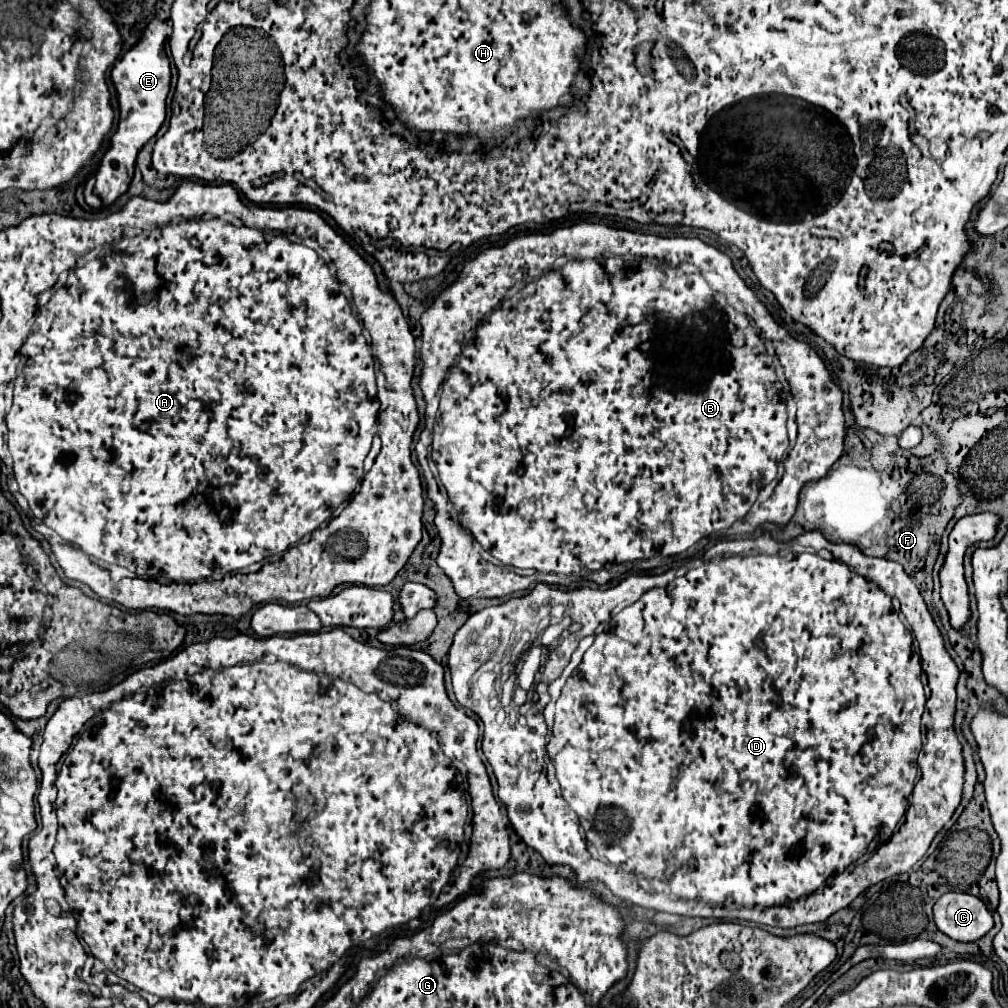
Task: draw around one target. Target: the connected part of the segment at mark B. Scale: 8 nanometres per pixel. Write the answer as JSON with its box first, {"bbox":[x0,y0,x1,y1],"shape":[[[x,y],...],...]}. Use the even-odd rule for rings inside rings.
{"bbox":[416,221,846,600],"shape":[[[582,221],[576,223],[572,226],[568,227],[559,227],[551,233],[541,233],[534,232],[530,234],[525,234],[522,236],[512,237],[504,246],[490,246],[490,248],[486,248],[486,250],[482,250],[474,260],[470,260],[470,262],[466,262],[464,264],[464,268],[462,268],[462,272],[458,274],[458,278],[456,278],[456,282],[454,284],[450,284],[440,296],[436,296],[434,298],[434,302],[432,302],[432,306],[420,316],[420,324],[422,324],[422,348],[420,348],[420,366],[422,366],[422,374],[420,374],[420,388],[422,388],[422,392],[424,392],[424,400],[426,400],[426,422],[424,422],[424,432],[420,432],[420,436],[418,436],[418,442],[416,442],[416,458],[418,458],[418,462],[420,462],[420,468],[422,468],[422,474],[424,474],[424,478],[426,478],[426,490],[428,490],[428,498],[434,502],[434,508],[436,508],[436,518],[434,518],[434,524],[436,524],[436,528],[438,528],[438,534],[440,534],[440,540],[442,540],[442,544],[440,544],[440,552],[438,552],[438,556],[436,556],[436,564],[440,566],[440,570],[452,580],[452,586],[454,586],[454,590],[456,590],[456,594],[458,594],[458,598],[462,598],[462,600],[466,600],[466,598],[502,598],[502,596],[508,596],[508,594],[512,594],[512,592],[520,592],[520,590],[528,590],[534,582],[538,582],[538,576],[536,576],[536,572],[546,572],[546,574],[578,574],[578,572],[582,572],[582,570],[599,570],[591,573],[589,579],[595,582],[598,585],[605,585],[611,579],[612,575],[608,572],[606,568],[602,568],[602,566],[606,566],[606,564],[622,564],[622,562],[634,562],[634,560],[646,560],[646,558],[652,558],[652,556],[674,556],[674,554],[680,554],[680,552],[686,552],[690,546],[694,546],[698,540],[702,540],[702,538],[706,538],[706,536],[710,536],[712,532],[718,532],[718,530],[724,530],[724,528],[730,528],[736,520],[740,520],[740,518],[744,518],[746,514],[748,514],[748,510],[752,508],[752,504],[756,502],[756,498],[758,498],[758,492],[768,484],[768,482],[772,482],[774,478],[776,478],[776,474],[778,474],[778,462],[782,460],[782,456],[784,456],[784,452],[786,452],[786,448],[788,448],[788,434],[786,434],[786,420],[788,420],[788,412],[786,412],[786,400],[787,398],[791,398],[796,406],[798,406],[798,418],[796,418],[796,422],[798,422],[798,442],[796,442],[796,446],[792,448],[792,452],[788,454],[788,458],[784,460],[784,464],[786,464],[786,474],[782,476],[782,480],[778,482],[778,486],[776,486],[776,490],[774,490],[774,494],[764,502],[764,504],[760,504],[760,506],[756,506],[754,508],[754,514],[750,516],[750,518],[746,518],[746,530],[744,532],[754,532],[756,528],[760,528],[762,524],[774,524],[774,526],[778,526],[778,528],[784,528],[788,522],[790,522],[790,518],[794,516],[794,510],[796,510],[796,504],[798,504],[798,492],[800,492],[800,488],[806,484],[806,482],[810,482],[810,480],[818,480],[818,478],[822,478],[822,476],[826,476],[826,472],[830,470],[830,466],[842,456],[842,452],[844,452],[844,440],[846,440],[846,424],[844,424],[844,414],[842,414],[842,390],[834,384],[834,380],[832,380],[832,376],[830,376],[830,372],[826,370],[826,366],[824,366],[824,360],[816,354],[816,350],[810,346],[810,344],[806,344],[804,340],[798,340],[798,338],[794,338],[794,336],[790,336],[784,328],[780,328],[776,322],[774,322],[774,318],[772,318],[772,314],[764,308],[764,304],[756,298],[756,294],[744,284],[744,280],[738,276],[738,272],[734,270],[734,266],[732,266],[732,260],[726,256],[726,254],[722,254],[718,248],[714,248],[714,246],[708,246],[706,242],[702,242],[702,240],[698,238],[686,238],[684,236],[673,236],[673,237],[661,237],[652,234],[634,232],[626,229],[619,229],[615,227],[610,227],[603,223],[591,223],[587,221]],[[556,244],[556,250],[570,250],[570,258],[574,258],[574,260],[568,260],[562,268],[552,268],[552,262],[556,260],[556,250],[552,250],[552,246]],[[624,254],[630,254],[630,256],[638,256],[638,260],[630,260],[630,262],[626,262],[626,260],[622,260],[622,258],[618,258],[618,256],[624,256]],[[728,297],[732,299],[738,299],[742,302],[744,307],[744,313],[738,312],[734,306],[732,306],[732,302],[728,302]],[[472,328],[476,328],[476,332],[474,332],[474,336],[464,344],[464,348],[462,348],[462,340],[464,340],[464,334],[468,332],[468,330],[472,330]],[[764,336],[764,338],[770,338],[772,340],[772,349],[767,350],[765,346],[765,340],[760,338]],[[777,358],[777,366],[782,366],[784,374],[786,374],[786,380],[788,383],[784,384],[780,380],[778,380],[778,376],[775,371],[774,359]],[[430,444],[432,444],[432,460],[434,460],[434,464],[436,464],[436,468],[438,468],[438,478],[440,478],[440,482],[442,482],[442,486],[446,488],[446,494],[448,494],[448,498],[450,498],[450,502],[454,504],[454,508],[456,508],[456,512],[458,512],[458,520],[460,520],[460,524],[474,536],[474,540],[478,542],[474,542],[472,540],[472,536],[458,524],[458,520],[452,516],[454,514],[454,510],[452,510],[452,504],[448,502],[448,498],[442,494],[442,490],[440,490],[440,486],[438,486],[438,481],[434,478],[434,474],[432,474],[432,470],[430,470],[430,466],[428,466],[428,454],[430,454]],[[580,498],[584,498],[586,502],[584,502],[584,506],[590,510],[590,512],[586,512],[586,514],[590,514],[590,516],[586,516],[586,518],[590,518],[590,520],[580,520],[582,518],[582,500]]]}

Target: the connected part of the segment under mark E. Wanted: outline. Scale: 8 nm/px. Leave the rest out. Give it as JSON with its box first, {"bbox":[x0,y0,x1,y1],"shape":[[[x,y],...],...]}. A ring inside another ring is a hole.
{"bbox":[94,18,170,208],"shape":[[[154,18],[144,28],[140,40],[112,66],[110,80],[118,94],[118,126],[110,138],[110,148],[104,152],[100,168],[96,172],[94,193],[102,200],[102,208],[110,206],[128,190],[134,174],[134,162],[140,148],[156,136],[166,118],[166,99],[170,90],[170,58],[164,50],[170,26],[160,18]]]}

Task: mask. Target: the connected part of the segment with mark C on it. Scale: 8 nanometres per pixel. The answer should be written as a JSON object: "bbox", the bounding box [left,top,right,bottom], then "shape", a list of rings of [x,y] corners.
{"bbox":[934,892,994,940],"shape":[[[948,892],[934,904],[934,922],[940,932],[958,940],[980,940],[994,926],[984,902],[966,892]]]}

